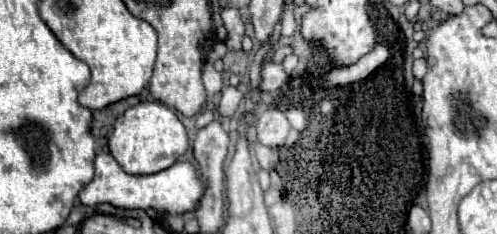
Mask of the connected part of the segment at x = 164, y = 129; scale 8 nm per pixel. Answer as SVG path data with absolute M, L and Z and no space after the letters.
M146 101L126 109L124 115L116 119L112 133L108 135L108 149L112 157L126 173L132 175L148 175L172 167L186 153L188 145L190 141L184 125L176 113L160 101Z

